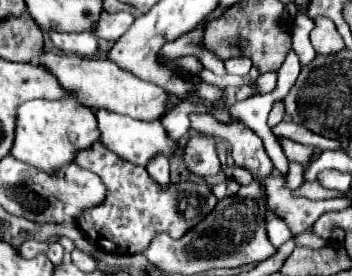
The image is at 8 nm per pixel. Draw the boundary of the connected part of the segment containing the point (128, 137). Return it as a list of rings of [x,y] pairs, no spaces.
[[[97,110],[95,116],[97,116],[97,122],[99,122],[99,132],[101,132],[99,144],[103,144],[113,154],[117,154],[121,160],[145,166],[147,160],[153,154],[165,152],[169,156],[175,150],[175,140],[167,138],[167,134],[165,134],[165,130],[163,130],[163,126],[161,126],[159,120],[151,120],[151,122],[133,120],[129,116],[115,116],[115,114],[103,112],[103,110]]]

